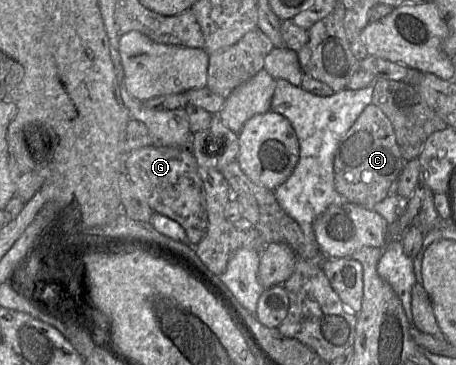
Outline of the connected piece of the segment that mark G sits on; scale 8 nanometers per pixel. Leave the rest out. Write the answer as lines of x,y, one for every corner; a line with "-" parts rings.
153,145
140,147
124,157
123,169
155,213
178,222
192,246
201,242
207,231
208,215
203,182
190,148

